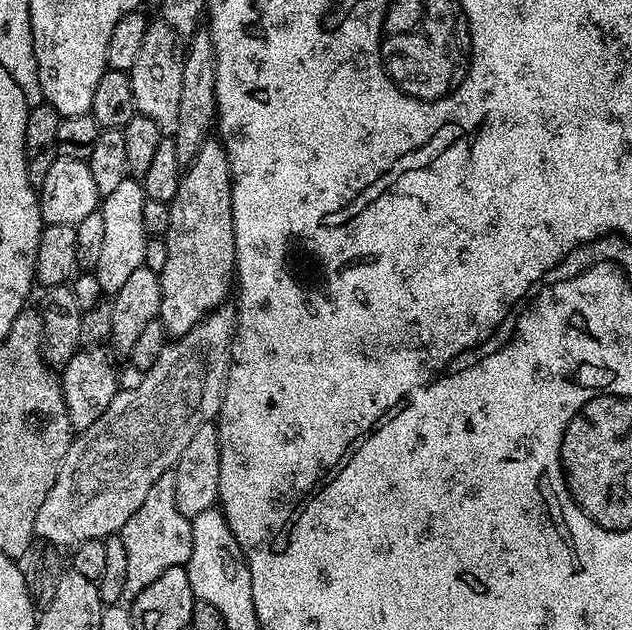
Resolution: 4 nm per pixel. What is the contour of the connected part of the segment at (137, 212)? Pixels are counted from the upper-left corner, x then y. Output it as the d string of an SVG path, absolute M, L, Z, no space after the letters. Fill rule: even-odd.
M128 178L117 185L110 199L115 203L115 217L107 220L105 242L99 249L93 261L93 271L97 282L101 282L104 294L114 294L121 290L122 284L129 279L133 270L144 267L147 256L149 237L143 225L143 201L145 193L138 179Z

